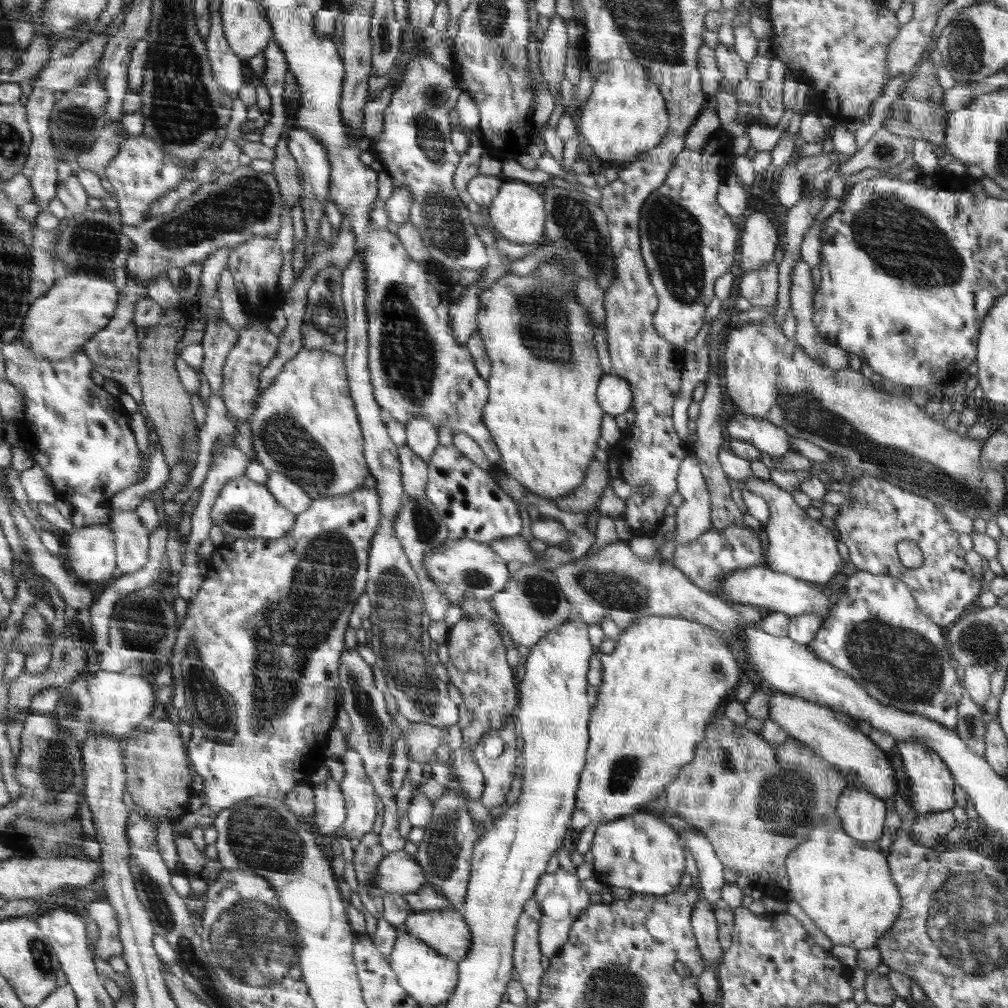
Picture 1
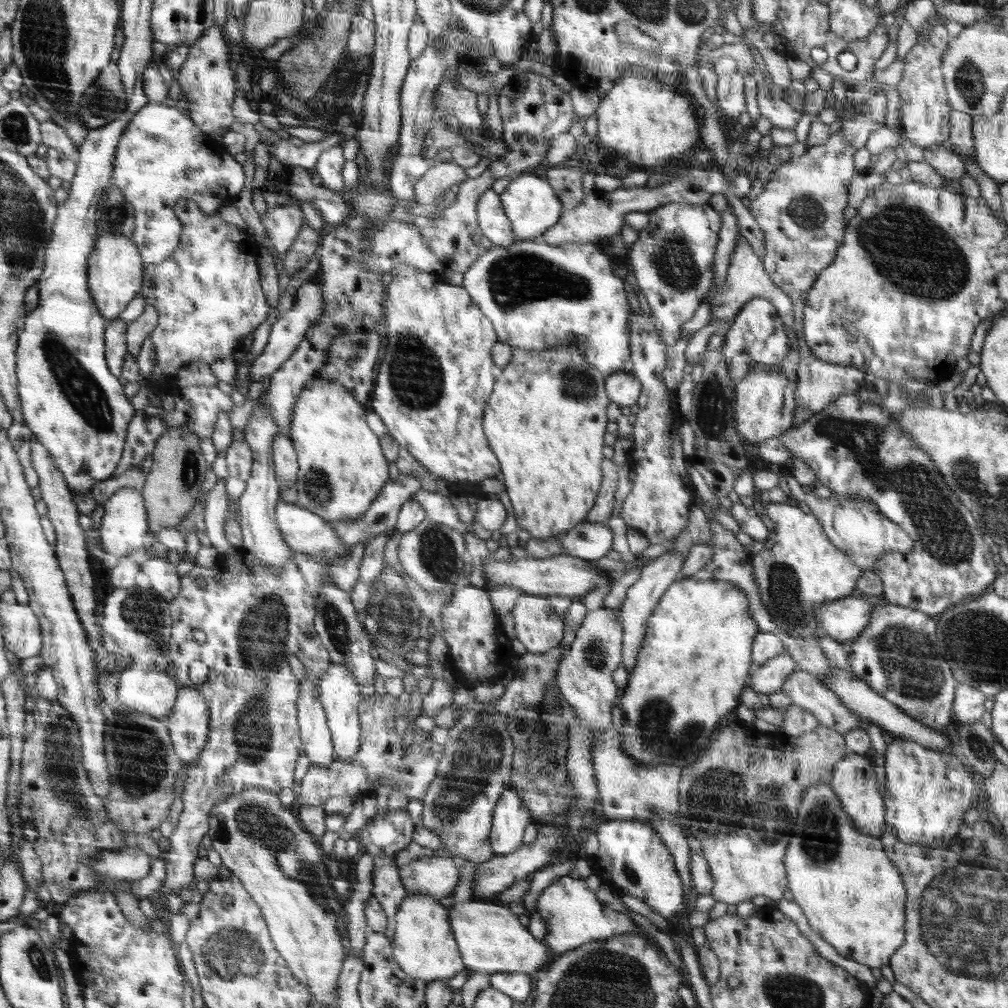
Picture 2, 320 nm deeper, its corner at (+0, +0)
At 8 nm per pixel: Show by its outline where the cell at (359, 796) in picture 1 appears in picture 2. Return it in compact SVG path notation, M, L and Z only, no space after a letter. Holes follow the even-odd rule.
M330 662L328 671L322 680L319 680L319 692L319 700L325 710L336 756L346 763L351 763L351 758L358 752L360 746L361 728L357 708L362 698L352 671L347 669L346 665Z

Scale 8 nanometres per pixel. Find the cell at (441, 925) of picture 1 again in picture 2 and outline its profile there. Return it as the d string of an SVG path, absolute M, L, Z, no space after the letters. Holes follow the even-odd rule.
M471 900L450 908L450 925L467 969L482 974L520 972L530 976L549 967L549 948L521 926L518 915L497 902Z

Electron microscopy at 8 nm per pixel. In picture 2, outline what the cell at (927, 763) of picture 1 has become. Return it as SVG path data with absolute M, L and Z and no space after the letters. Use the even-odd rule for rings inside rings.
M898 736L887 739L884 764L886 824L897 832L898 840L904 844L918 844L930 849L949 849L952 836L965 823L966 810L981 809L982 790L956 755L940 753L933 748Z

